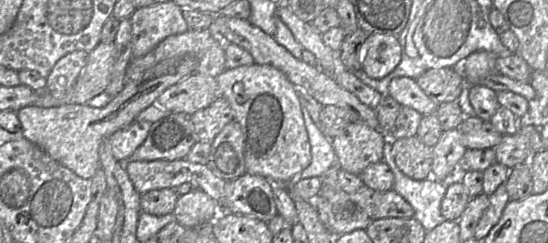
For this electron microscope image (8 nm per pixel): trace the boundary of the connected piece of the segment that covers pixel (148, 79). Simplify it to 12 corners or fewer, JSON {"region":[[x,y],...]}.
{"region":[[160,61],[103,108],[26,106],[24,138],[78,176],[100,167],[102,141],[196,72]]}

